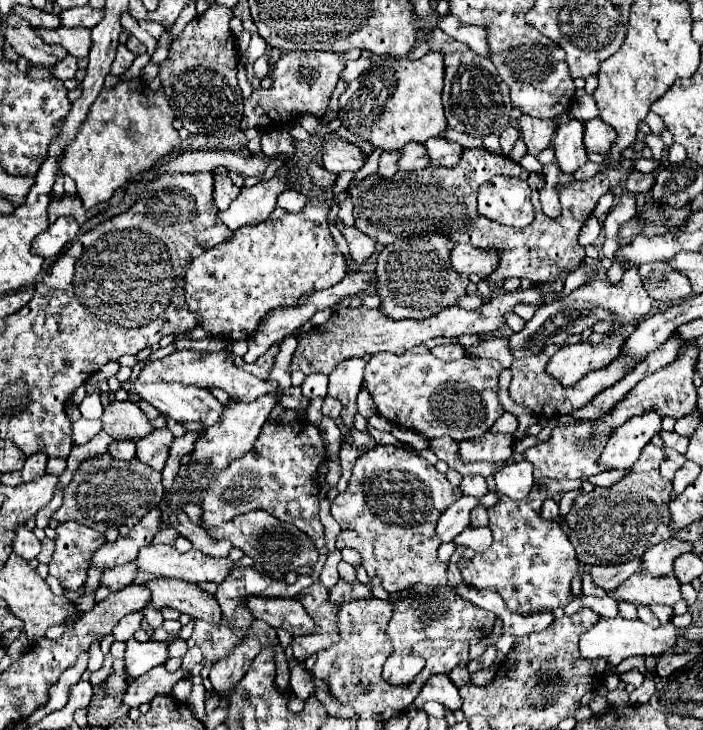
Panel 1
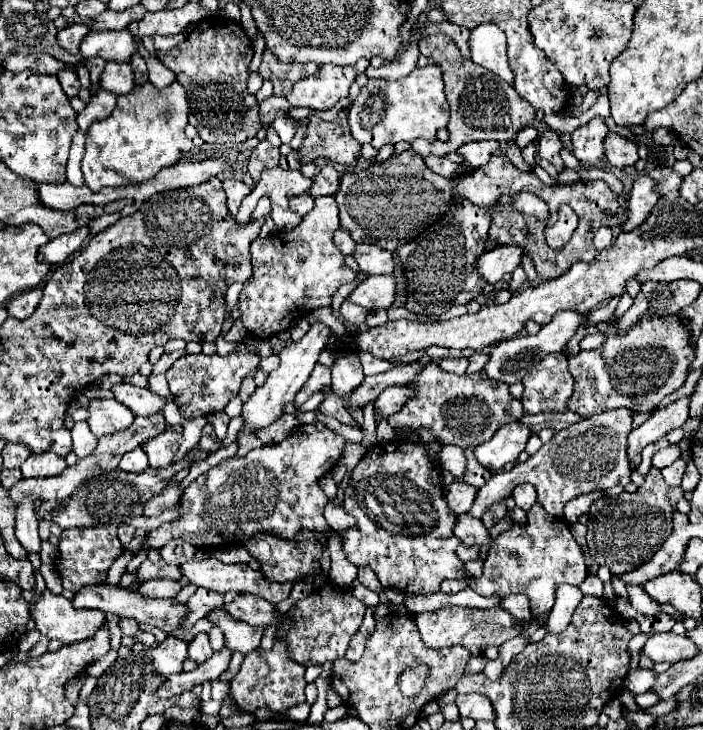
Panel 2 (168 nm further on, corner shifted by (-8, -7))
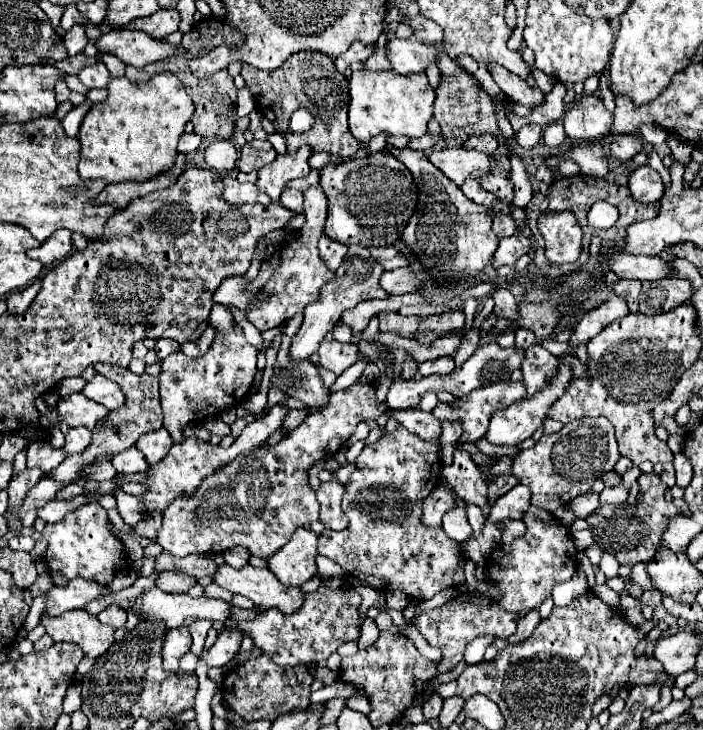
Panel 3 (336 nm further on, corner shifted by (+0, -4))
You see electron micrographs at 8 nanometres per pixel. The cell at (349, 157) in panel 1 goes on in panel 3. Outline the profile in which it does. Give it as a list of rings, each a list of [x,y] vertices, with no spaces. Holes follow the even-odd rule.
[[[302,53],[302,55],[292,55],[288,61],[282,63],[282,67],[274,71],[262,71],[252,65],[242,65],[242,77],[256,97],[260,113],[270,119],[276,129],[288,131],[290,115],[304,107],[314,115],[314,127],[304,133],[288,133],[286,135],[286,145],[288,153],[294,153],[302,145],[310,145],[312,151],[324,151],[332,157],[332,161],[338,159],[348,159],[354,155],[360,147],[360,143],[352,137],[348,129],[348,81],[346,75],[340,75],[334,69],[334,61],[328,59],[326,55],[314,55],[314,53]]]

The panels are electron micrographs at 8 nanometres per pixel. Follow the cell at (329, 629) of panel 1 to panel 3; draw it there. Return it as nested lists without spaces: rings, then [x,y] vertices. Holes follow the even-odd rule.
[[[330,579],[324,581],[318,591],[306,593],[304,603],[298,611],[286,615],[280,609],[272,607],[262,611],[254,621],[236,621],[226,619],[224,629],[238,629],[244,637],[250,637],[262,653],[274,659],[280,667],[288,665],[306,665],[306,663],[320,663],[326,661],[336,649],[352,639],[358,639],[360,625],[358,625],[358,609],[362,597],[346,579]]]

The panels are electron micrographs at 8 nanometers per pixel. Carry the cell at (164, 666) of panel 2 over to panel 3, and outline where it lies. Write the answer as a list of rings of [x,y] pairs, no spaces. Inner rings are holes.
[[[180,627],[180,631],[168,631],[162,645],[162,665],[166,671],[180,671],[180,657],[190,649],[192,637],[188,627]]]

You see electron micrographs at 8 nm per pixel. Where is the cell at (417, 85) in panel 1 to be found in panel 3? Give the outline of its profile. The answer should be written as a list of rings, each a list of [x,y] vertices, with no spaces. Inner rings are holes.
[[[354,71],[350,77],[350,133],[364,145],[382,133],[422,137],[426,135],[432,113],[434,87],[428,83],[426,73],[400,75],[396,71]]]

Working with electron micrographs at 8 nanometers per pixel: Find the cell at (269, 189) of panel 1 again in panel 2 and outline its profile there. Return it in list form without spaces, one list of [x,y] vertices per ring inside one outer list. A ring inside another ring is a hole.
[[[268,168],[264,170],[260,182],[256,188],[244,198],[240,212],[236,216],[238,222],[246,222],[252,218],[252,210],[256,208],[258,200],[262,196],[268,196],[272,204],[278,204],[282,208],[288,208],[290,196],[304,194],[312,186],[312,180],[302,176],[300,170],[284,170],[284,168]]]

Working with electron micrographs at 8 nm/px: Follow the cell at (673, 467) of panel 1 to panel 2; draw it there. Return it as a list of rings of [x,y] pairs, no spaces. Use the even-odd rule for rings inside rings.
[[[678,458],[674,464],[670,464],[668,468],[662,470],[662,476],[664,476],[664,480],[666,480],[670,486],[680,486],[684,468],[686,468],[686,462],[684,462],[682,458]]]

